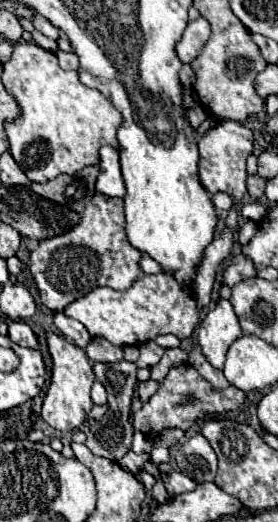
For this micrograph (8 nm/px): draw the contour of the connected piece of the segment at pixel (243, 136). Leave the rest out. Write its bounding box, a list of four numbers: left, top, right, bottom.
[198,120,252,230]

